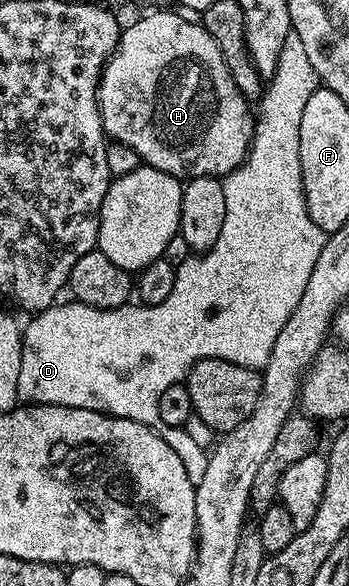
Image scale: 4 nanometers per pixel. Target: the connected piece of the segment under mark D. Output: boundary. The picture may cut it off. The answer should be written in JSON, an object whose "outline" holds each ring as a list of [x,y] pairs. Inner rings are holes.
{"outline":[[[288,34],[278,56],[278,68],[267,81],[258,102],[260,114],[258,110],[254,118],[252,147],[242,165],[222,179],[224,219],[218,240],[214,240],[209,250],[199,256],[189,256],[176,267],[174,288],[162,304],[125,304],[116,310],[99,310],[67,300],[47,306],[29,317],[32,319],[22,330],[22,368],[18,368],[16,389],[16,397],[21,403],[86,408],[146,424],[178,452],[178,460],[182,460],[186,476],[190,476],[193,484],[206,476],[209,451],[194,444],[184,428],[162,424],[158,399],[166,388],[183,383],[199,358],[230,360],[230,364],[263,371],[270,360],[270,352],[274,352],[278,332],[282,332],[286,320],[290,320],[290,312],[298,308],[298,300],[302,300],[302,292],[306,292],[306,284],[310,284],[310,274],[318,264],[318,256],[322,256],[326,237],[324,230],[310,220],[298,156],[302,111],[306,109],[306,100],[314,96],[319,86],[320,78],[310,65],[302,40],[298,40],[296,34]]]}

